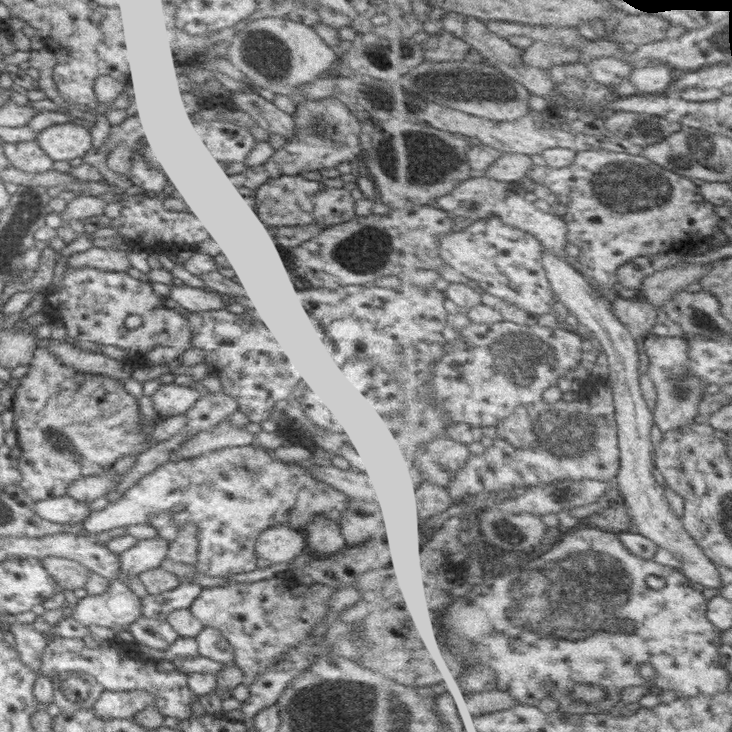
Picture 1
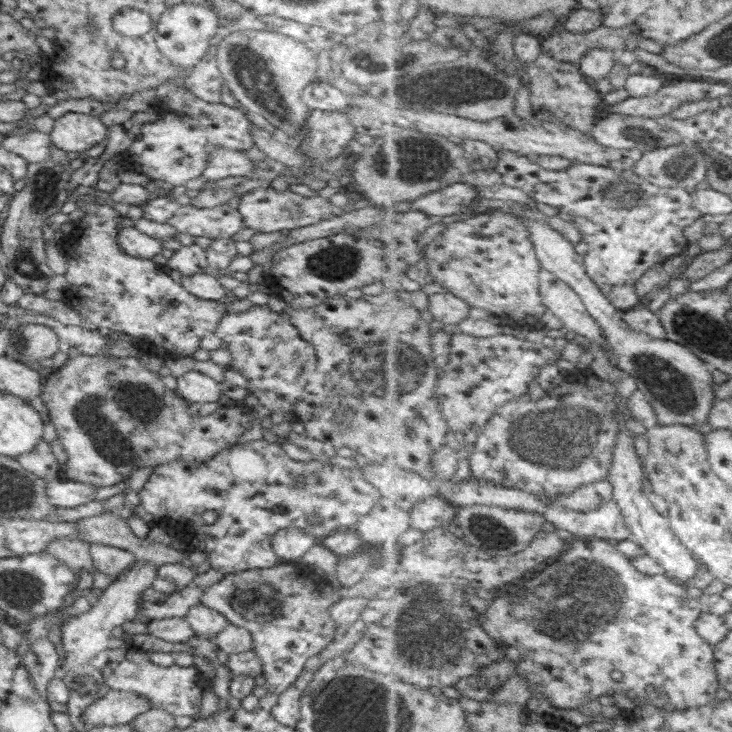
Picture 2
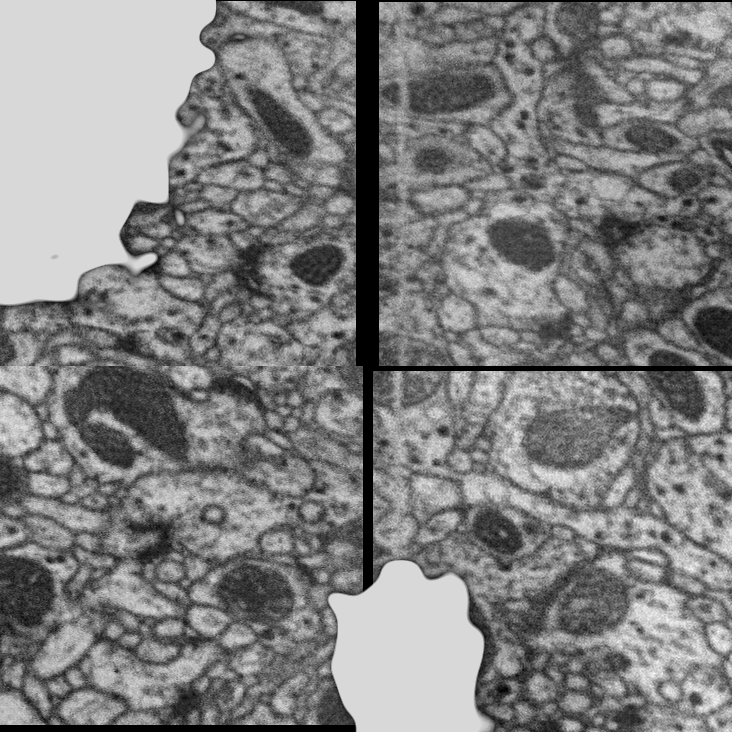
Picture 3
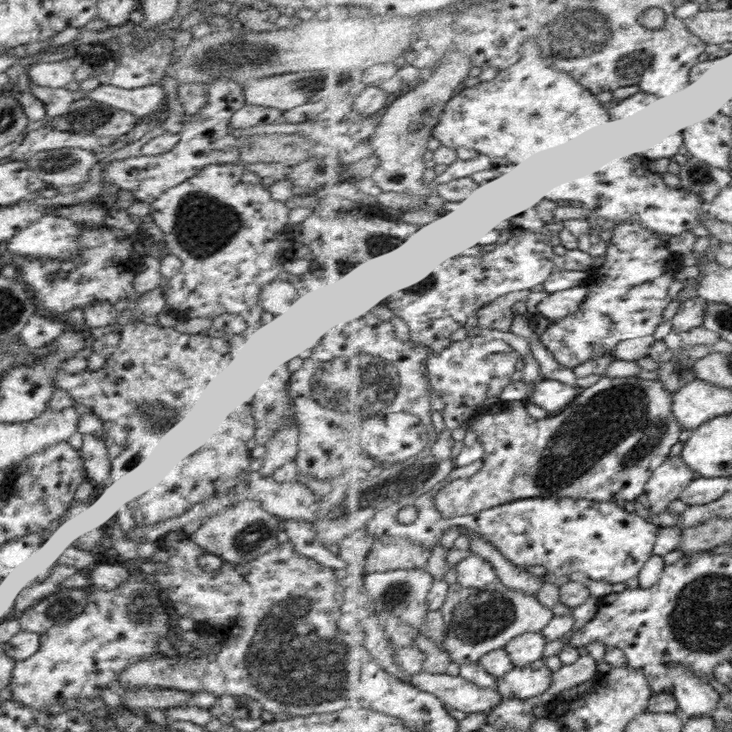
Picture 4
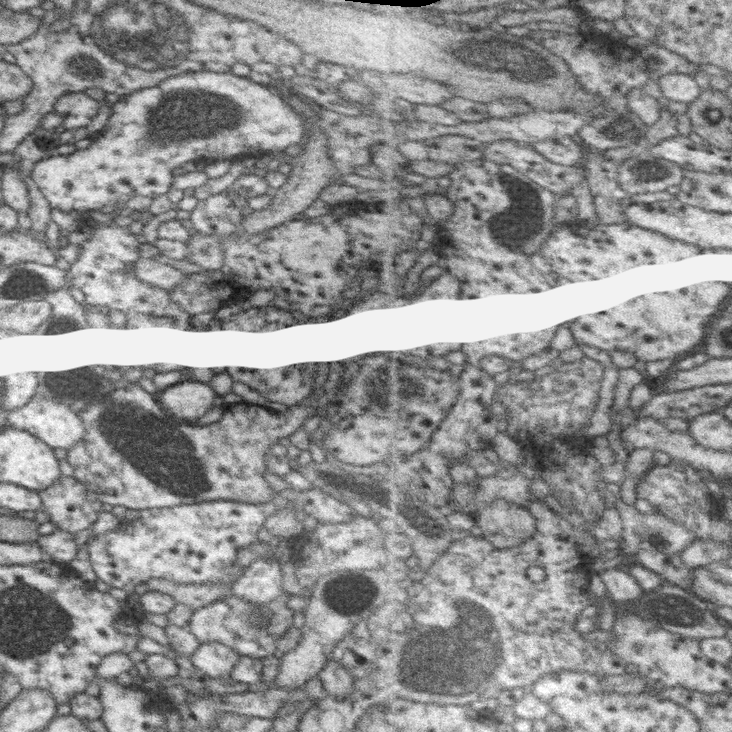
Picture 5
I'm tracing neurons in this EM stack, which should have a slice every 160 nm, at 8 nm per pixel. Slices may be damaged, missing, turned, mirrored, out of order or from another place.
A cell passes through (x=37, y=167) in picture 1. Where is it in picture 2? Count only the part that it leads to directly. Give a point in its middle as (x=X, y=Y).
(x=33, y=147)

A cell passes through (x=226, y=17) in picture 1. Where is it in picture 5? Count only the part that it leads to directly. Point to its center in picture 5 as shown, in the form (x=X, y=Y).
(x=149, y=133)

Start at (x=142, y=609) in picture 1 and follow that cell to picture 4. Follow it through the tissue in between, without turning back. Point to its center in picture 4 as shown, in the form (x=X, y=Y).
(x=697, y=612)

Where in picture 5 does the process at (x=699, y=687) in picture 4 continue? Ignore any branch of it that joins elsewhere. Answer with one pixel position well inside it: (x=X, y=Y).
(x=31, y=709)

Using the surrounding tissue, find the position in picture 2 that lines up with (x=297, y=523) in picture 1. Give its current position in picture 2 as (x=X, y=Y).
(x=312, y=516)

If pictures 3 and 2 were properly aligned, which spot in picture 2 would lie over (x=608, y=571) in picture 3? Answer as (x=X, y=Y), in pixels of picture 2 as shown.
(x=602, y=567)

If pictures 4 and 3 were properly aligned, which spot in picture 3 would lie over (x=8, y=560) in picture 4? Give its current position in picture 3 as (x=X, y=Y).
(x=724, y=571)

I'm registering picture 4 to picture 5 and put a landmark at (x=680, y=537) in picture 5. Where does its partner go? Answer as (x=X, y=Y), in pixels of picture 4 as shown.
(x=47, y=521)

